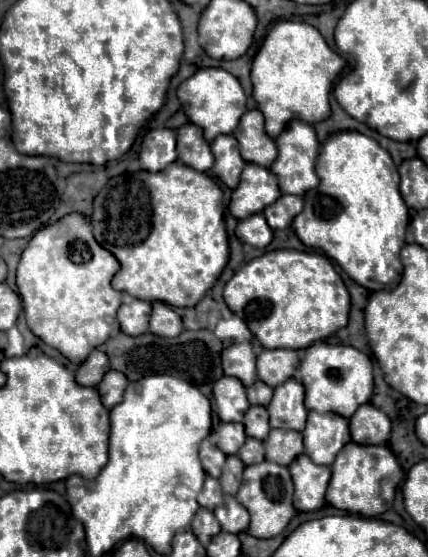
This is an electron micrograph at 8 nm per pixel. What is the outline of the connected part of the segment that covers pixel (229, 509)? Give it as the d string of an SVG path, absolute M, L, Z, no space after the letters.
M225 495L225 501L219 507L215 507L213 513L221 523L223 531L231 531L231 533L247 531L247 523L249 523L247 509L233 495Z

